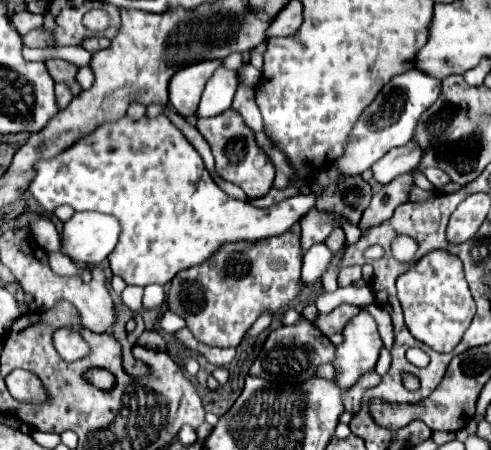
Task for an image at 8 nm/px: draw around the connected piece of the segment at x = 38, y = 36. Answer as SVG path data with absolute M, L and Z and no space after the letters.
M36 28L32 32L28 32L24 36L24 44L28 48L44 48L44 46L52 46L52 36L44 30L44 28Z

